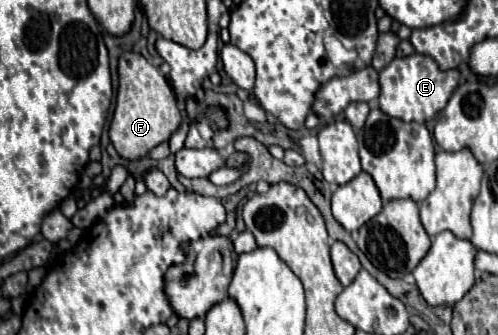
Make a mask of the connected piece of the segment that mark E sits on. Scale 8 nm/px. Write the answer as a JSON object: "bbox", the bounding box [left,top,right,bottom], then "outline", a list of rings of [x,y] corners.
{"bbox":[379,54,459,122],"outline":[[[411,54],[407,58],[395,58],[389,66],[385,66],[379,72],[379,110],[387,116],[405,120],[405,122],[427,122],[437,112],[443,110],[443,104],[447,104],[451,92],[455,90],[459,80],[457,70],[441,72],[437,64],[429,56]]]}

